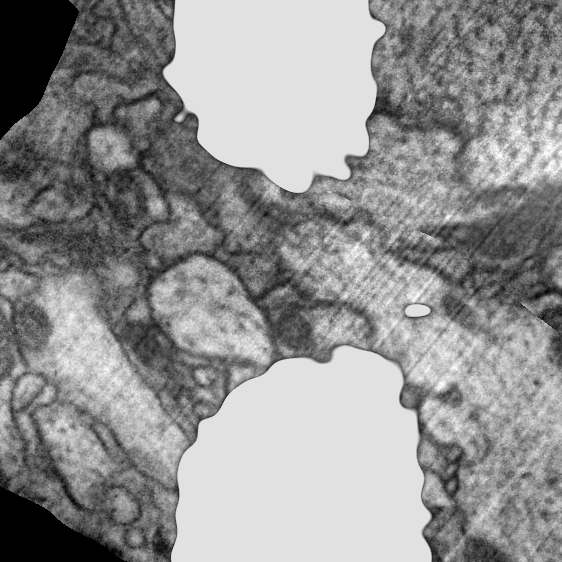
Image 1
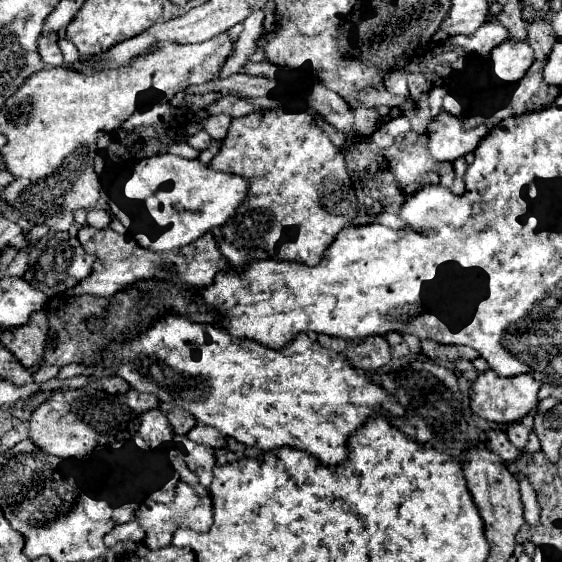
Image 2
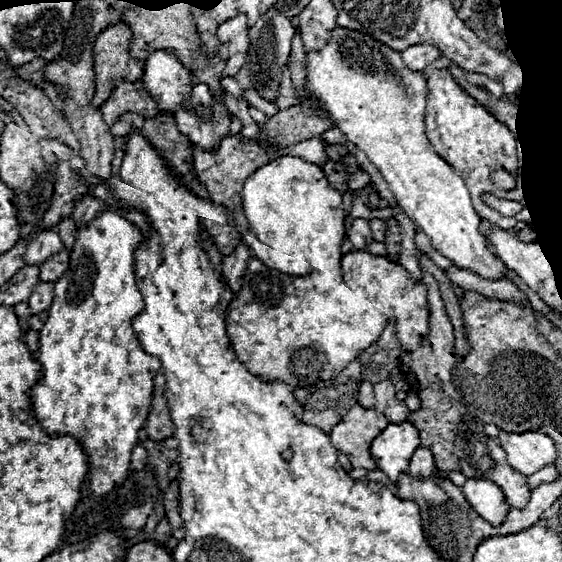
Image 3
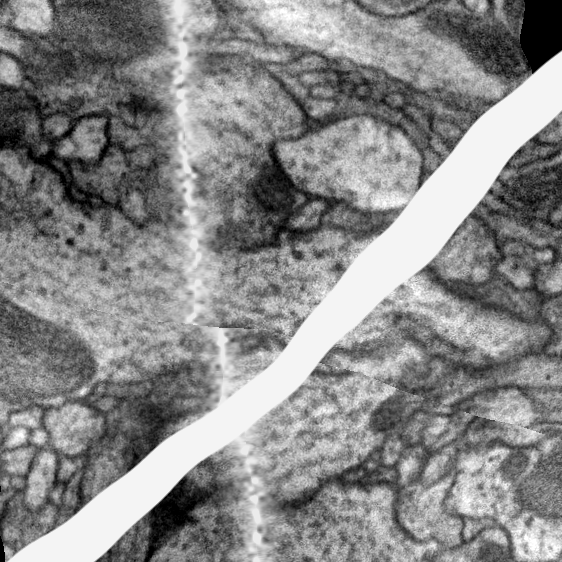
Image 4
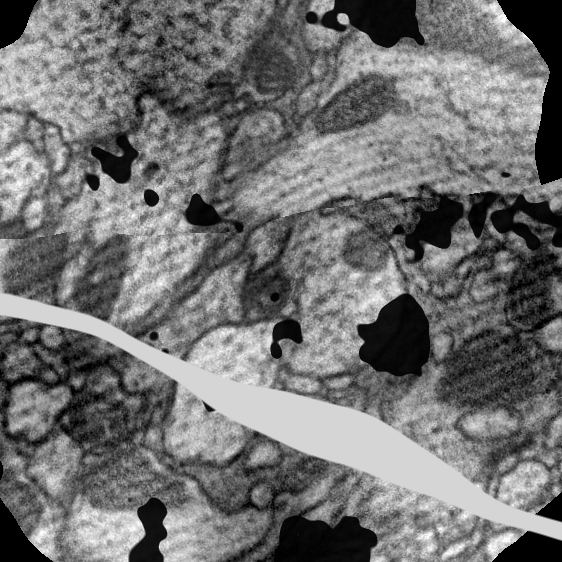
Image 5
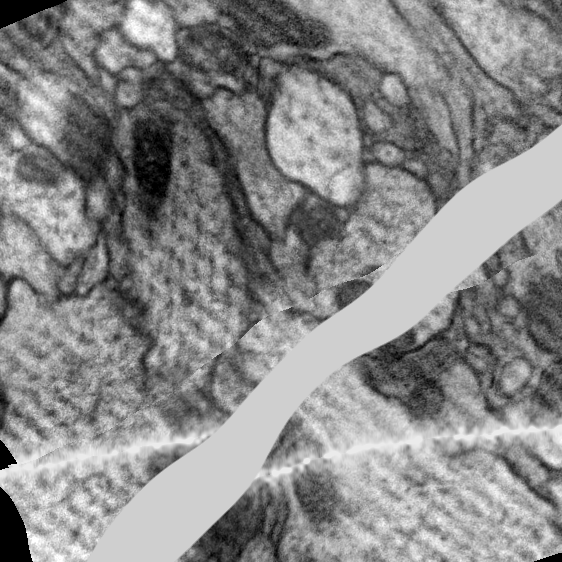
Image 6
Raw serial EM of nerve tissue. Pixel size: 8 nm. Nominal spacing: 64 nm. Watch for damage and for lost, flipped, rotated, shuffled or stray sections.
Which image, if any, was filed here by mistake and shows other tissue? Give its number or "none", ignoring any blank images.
none

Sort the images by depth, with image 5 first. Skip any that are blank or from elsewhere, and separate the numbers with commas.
5, 6, 2, 1, 3, 4

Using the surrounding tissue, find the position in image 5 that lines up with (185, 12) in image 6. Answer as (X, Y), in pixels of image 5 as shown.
(56, 444)

